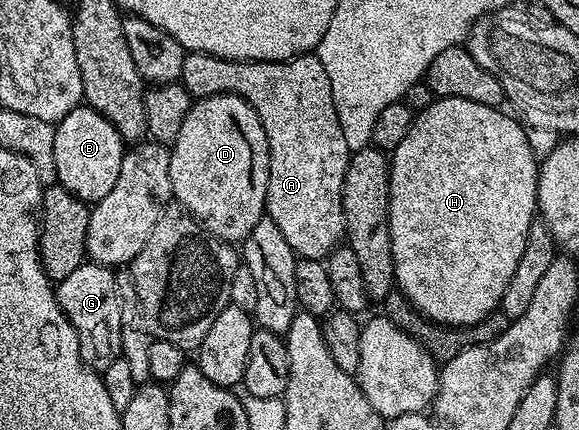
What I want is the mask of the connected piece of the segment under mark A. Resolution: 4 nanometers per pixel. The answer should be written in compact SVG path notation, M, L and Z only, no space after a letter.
M188 52L181 81L192 99L236 94L255 109L269 140L266 217L277 224L296 256L326 259L345 238L343 185L353 151L341 133L321 60L309 53L287 62L234 62L205 52Z

